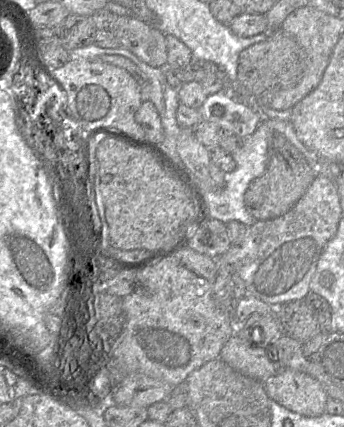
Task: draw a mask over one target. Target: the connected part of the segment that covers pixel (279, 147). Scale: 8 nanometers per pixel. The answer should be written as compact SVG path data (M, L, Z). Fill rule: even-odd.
M269 133L267 167L260 177L249 184L244 194L245 207L257 221L280 217L299 201L315 178L315 169L284 135Z

